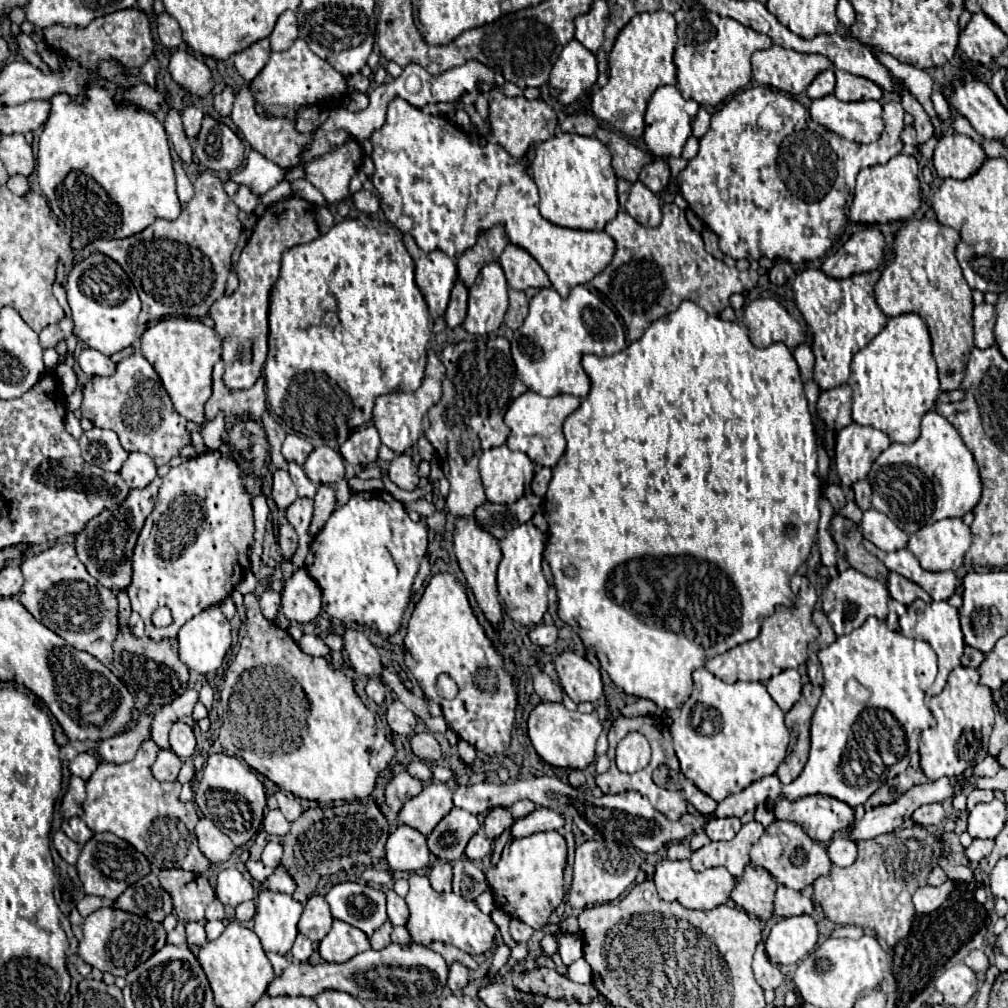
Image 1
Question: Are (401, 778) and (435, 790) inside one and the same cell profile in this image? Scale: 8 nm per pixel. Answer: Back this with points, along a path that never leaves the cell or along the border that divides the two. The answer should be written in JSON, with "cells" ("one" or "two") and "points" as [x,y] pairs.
{"cells":"two","points":[[398,814],[404,803],[407,803],[412,797],[416,797],[416,795],[422,792],[423,784]]}

